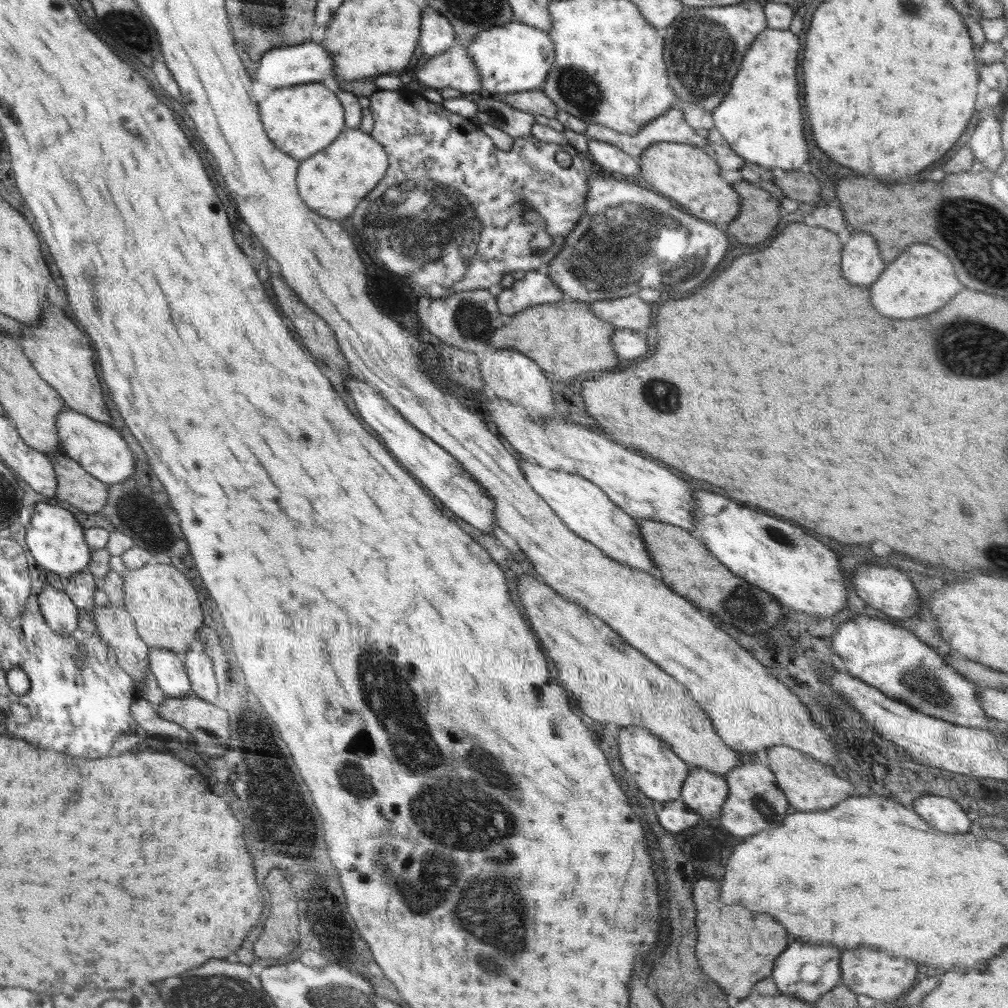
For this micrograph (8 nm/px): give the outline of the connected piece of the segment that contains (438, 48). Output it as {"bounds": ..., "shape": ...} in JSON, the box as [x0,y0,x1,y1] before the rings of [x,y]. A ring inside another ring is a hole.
{"bounds":[419,7,455,57],"shape":[[[424,7],[421,16],[419,44],[426,57],[443,53],[455,40],[450,21],[432,7]]]}

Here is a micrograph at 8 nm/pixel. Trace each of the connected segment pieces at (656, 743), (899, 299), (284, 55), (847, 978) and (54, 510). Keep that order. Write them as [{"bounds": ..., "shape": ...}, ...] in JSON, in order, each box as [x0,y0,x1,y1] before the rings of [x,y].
[{"bounds":[619,727,690,802],"shape":[[[621,727],[619,735],[619,758],[634,787],[649,800],[668,802],[681,796],[681,790],[690,771],[690,765],[684,762],[672,747],[661,738],[654,736],[642,727]]]},{"bounds":[870,244,964,318],"shape":[[[914,244],[904,250],[870,286],[870,300],[878,314],[888,318],[916,318],[942,308],[964,286],[958,282],[948,256],[928,244]]]},{"bounds":[255,40,334,89],"shape":[[[305,40],[302,44],[280,47],[266,51],[258,62],[255,82],[271,89],[290,87],[302,83],[320,83],[334,74],[334,61],[322,43]]]},{"bounds":[840,948,916,1001],"shape":[[[856,948],[856,950],[843,951],[840,959],[841,982],[852,992],[864,994],[879,1001],[888,1001],[899,998],[912,989],[916,978],[916,964],[906,958],[894,958],[882,950],[872,948]]]},{"bounds":[25,503,90,579],"shape":[[[38,503],[34,506],[31,521],[25,532],[25,542],[36,559],[46,571],[60,575],[62,579],[84,572],[90,562],[90,546],[84,542],[84,530],[74,520],[70,511],[48,503]]]}]

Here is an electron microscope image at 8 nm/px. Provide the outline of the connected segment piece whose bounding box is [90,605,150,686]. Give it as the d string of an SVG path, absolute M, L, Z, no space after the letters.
M122 605L95 607L90 611L90 614L94 615L93 619L98 630L97 634L115 650L117 663L134 677L135 685L141 686L144 675L149 671L148 655L150 646L138 634L133 618Z

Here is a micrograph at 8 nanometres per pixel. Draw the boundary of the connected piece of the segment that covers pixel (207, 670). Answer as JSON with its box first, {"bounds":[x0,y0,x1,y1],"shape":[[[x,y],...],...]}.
{"bounds":[182,648,222,705],"shape":[[[190,648],[184,652],[182,659],[191,683],[190,694],[210,704],[222,705],[211,658],[202,652],[194,652],[194,648]]]}

